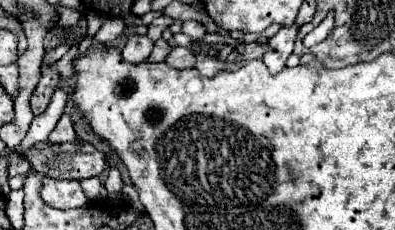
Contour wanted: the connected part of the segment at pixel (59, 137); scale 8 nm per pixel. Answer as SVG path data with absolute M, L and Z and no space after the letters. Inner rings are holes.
M64 113L60 116L60 120L58 120L58 124L56 124L56 128L52 130L52 134L50 134L48 140L54 142L54 144L74 142L74 140L76 140L76 132L74 132L74 128L72 128L72 118L70 118L70 115Z

